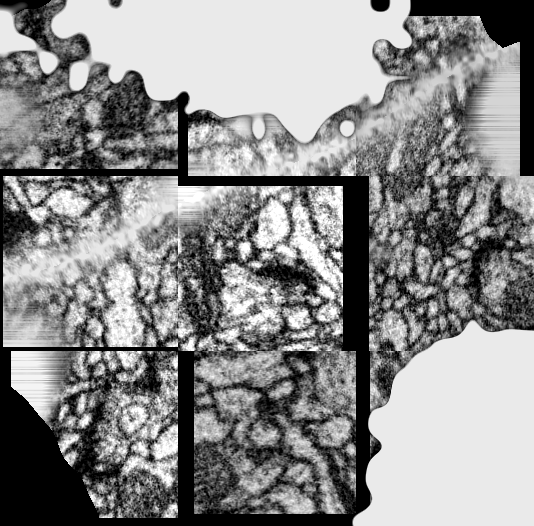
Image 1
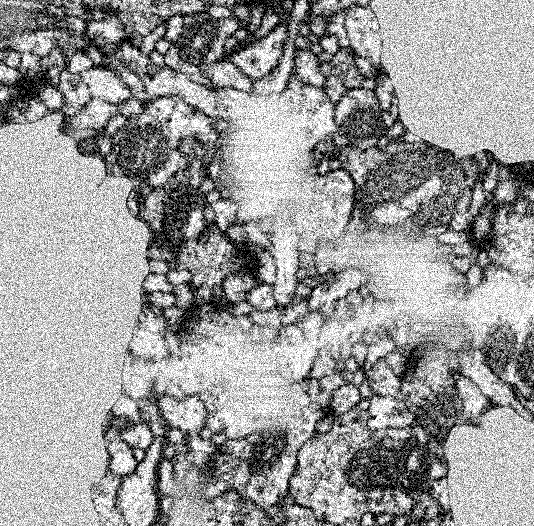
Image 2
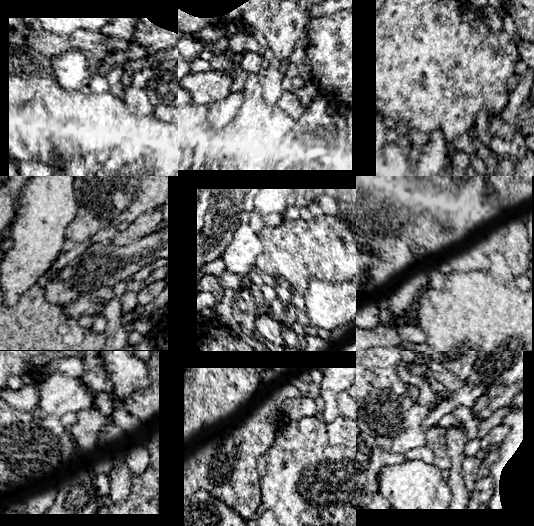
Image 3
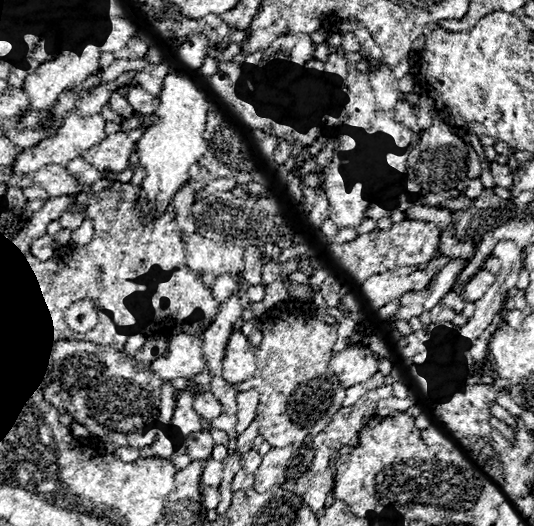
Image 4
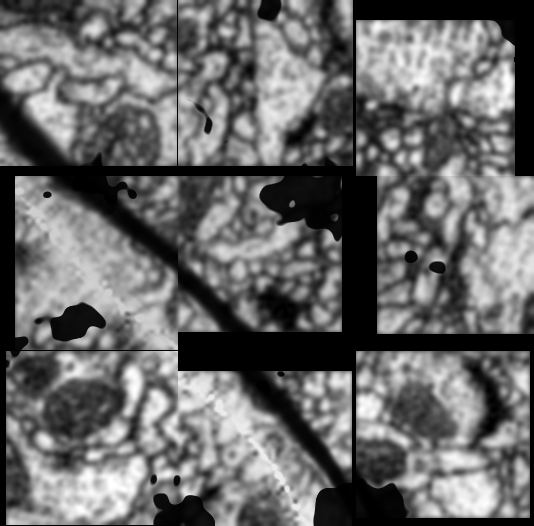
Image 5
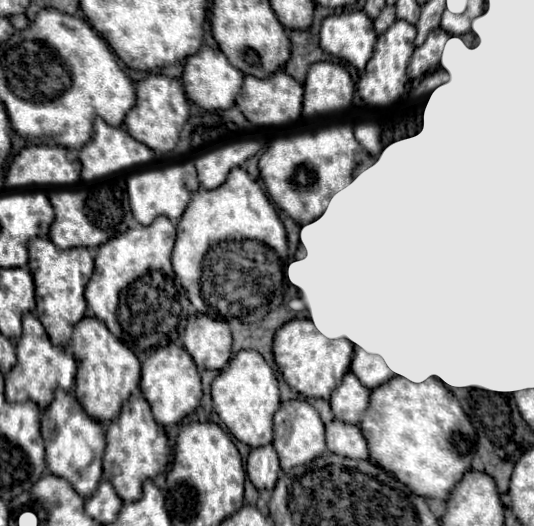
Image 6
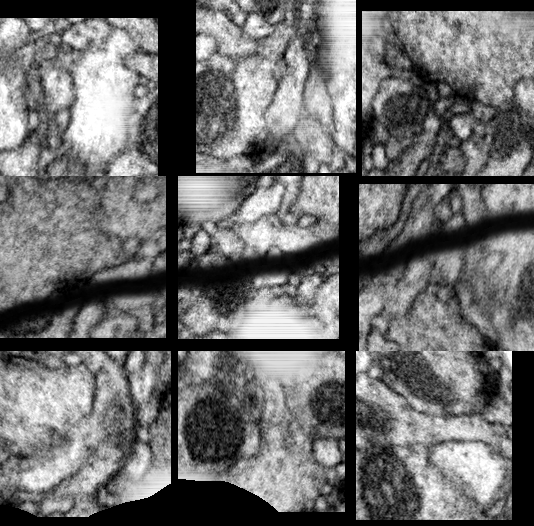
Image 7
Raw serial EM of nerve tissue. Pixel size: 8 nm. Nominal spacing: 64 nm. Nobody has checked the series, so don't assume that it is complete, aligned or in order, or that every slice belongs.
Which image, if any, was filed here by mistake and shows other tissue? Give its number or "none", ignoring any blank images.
6

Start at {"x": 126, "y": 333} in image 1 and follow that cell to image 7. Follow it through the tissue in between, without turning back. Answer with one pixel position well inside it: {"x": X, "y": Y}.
{"x": 103, "y": 87}

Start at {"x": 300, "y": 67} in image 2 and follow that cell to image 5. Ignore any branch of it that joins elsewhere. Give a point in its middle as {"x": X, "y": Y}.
{"x": 299, "y": 36}

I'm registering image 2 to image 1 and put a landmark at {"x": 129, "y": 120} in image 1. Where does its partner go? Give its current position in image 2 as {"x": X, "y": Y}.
{"x": 191, "y": 50}

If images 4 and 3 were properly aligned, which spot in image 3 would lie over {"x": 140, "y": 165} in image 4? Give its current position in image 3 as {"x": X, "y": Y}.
{"x": 14, "y": 228}

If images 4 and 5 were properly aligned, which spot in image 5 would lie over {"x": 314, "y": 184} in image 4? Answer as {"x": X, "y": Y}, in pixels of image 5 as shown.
{"x": 242, "y": 131}

